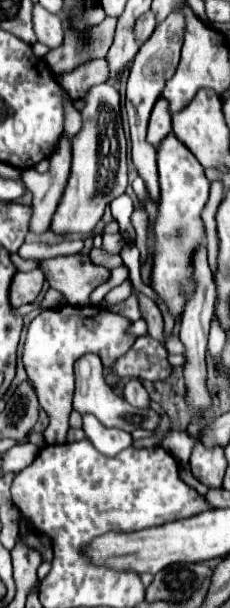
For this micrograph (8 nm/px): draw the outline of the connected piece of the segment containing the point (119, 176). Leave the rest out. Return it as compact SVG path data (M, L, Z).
M104 83L88 89L82 97L84 107L82 127L72 139L72 171L64 191L64 197L52 217L52 231L66 233L92 233L102 219L104 207L126 191L126 137L120 119L120 93L114 85Z

